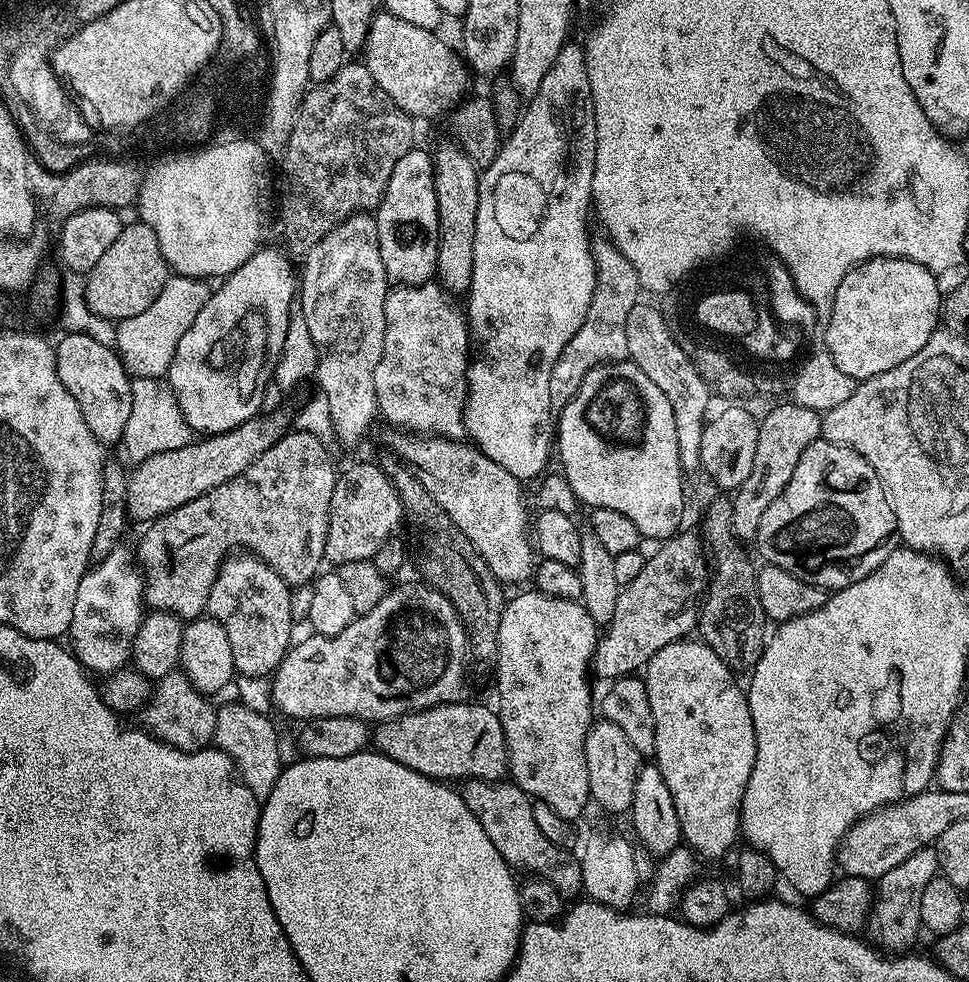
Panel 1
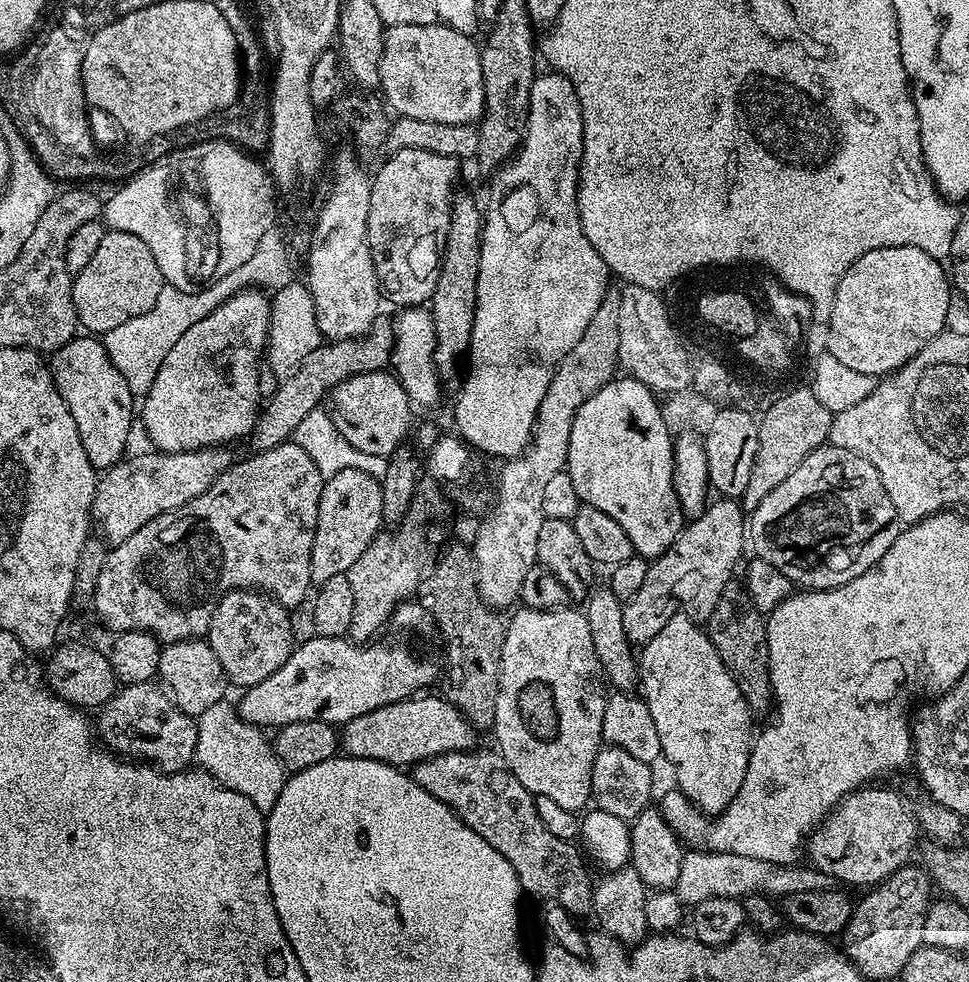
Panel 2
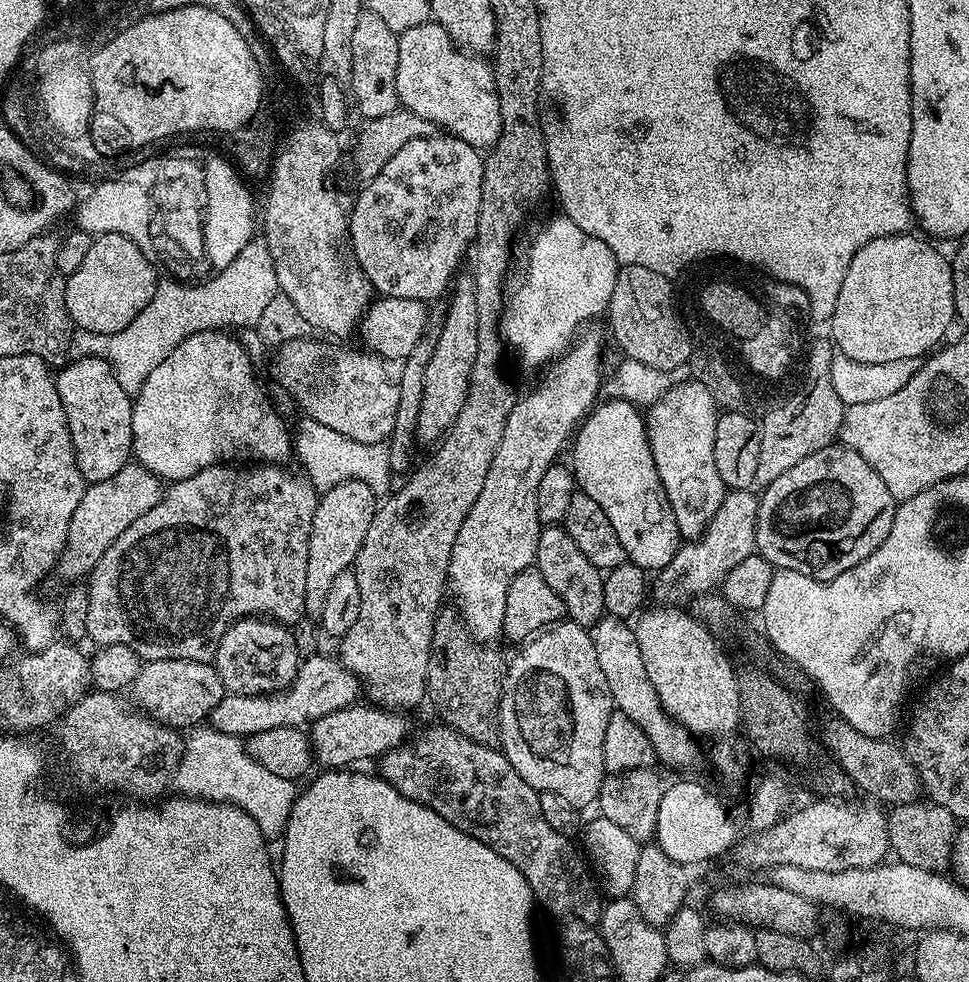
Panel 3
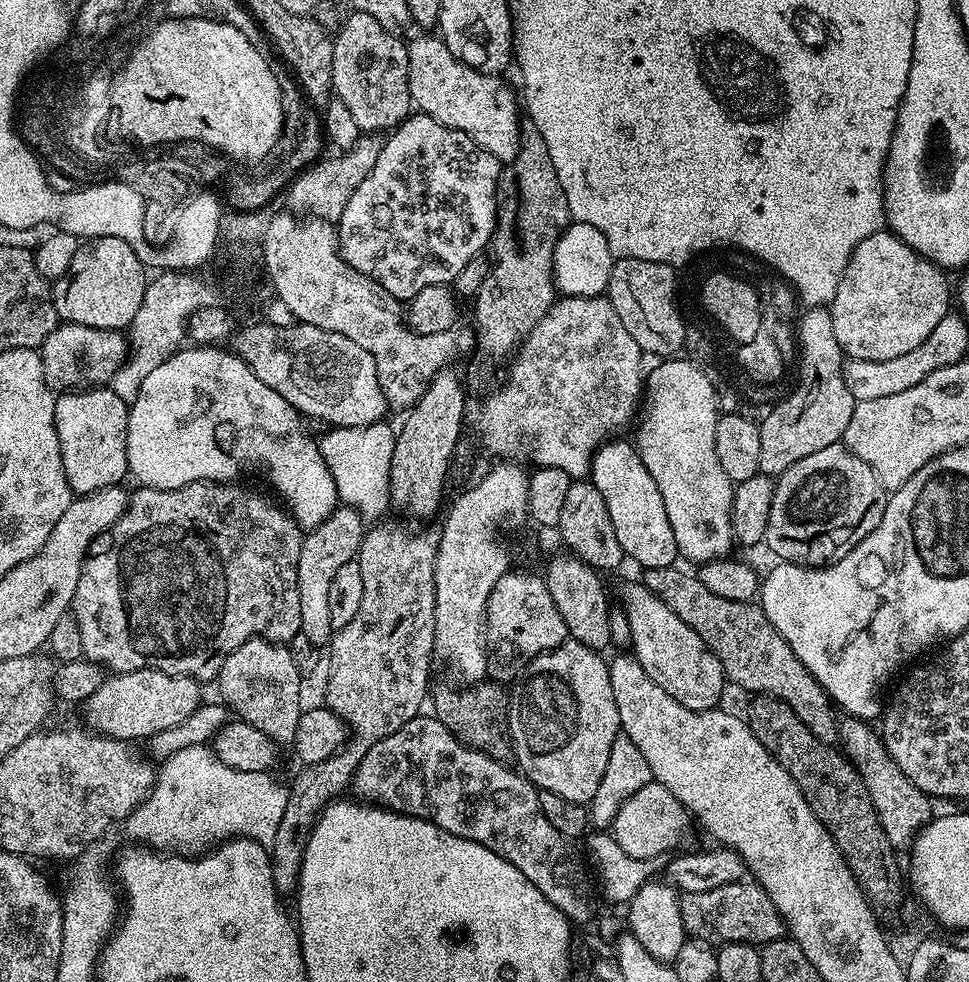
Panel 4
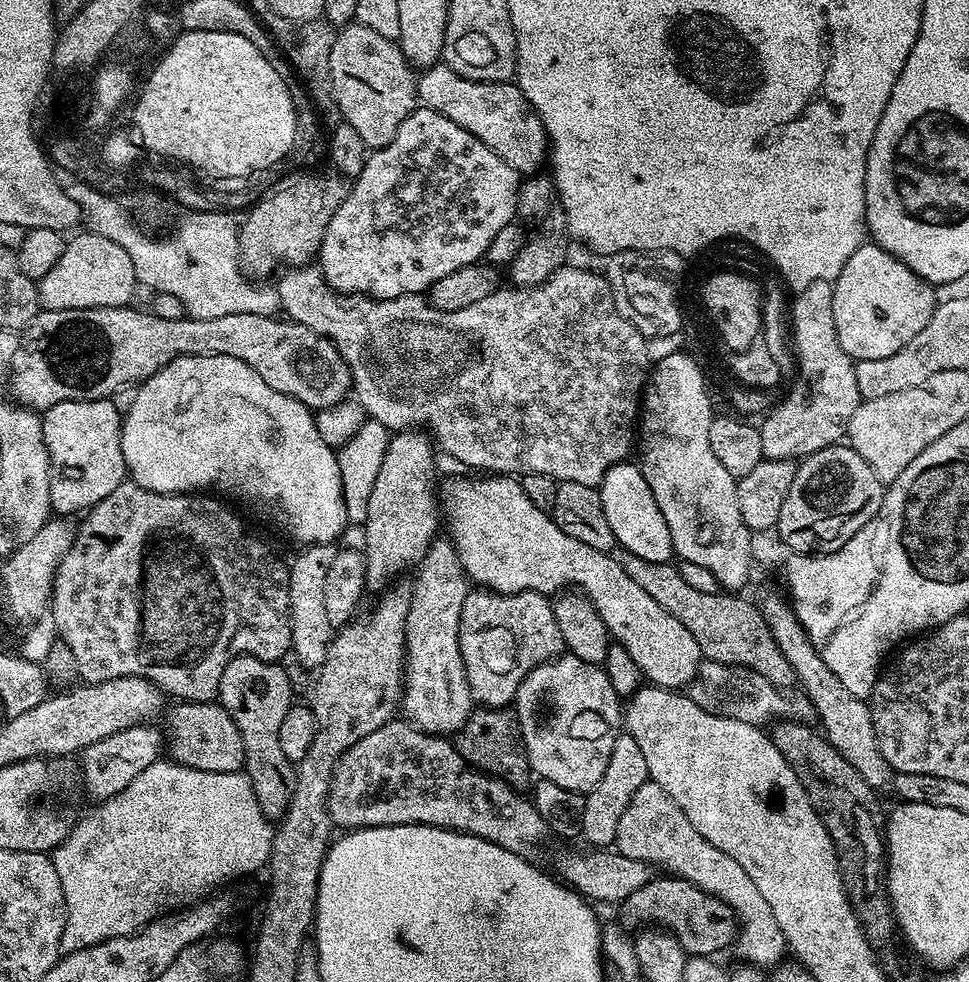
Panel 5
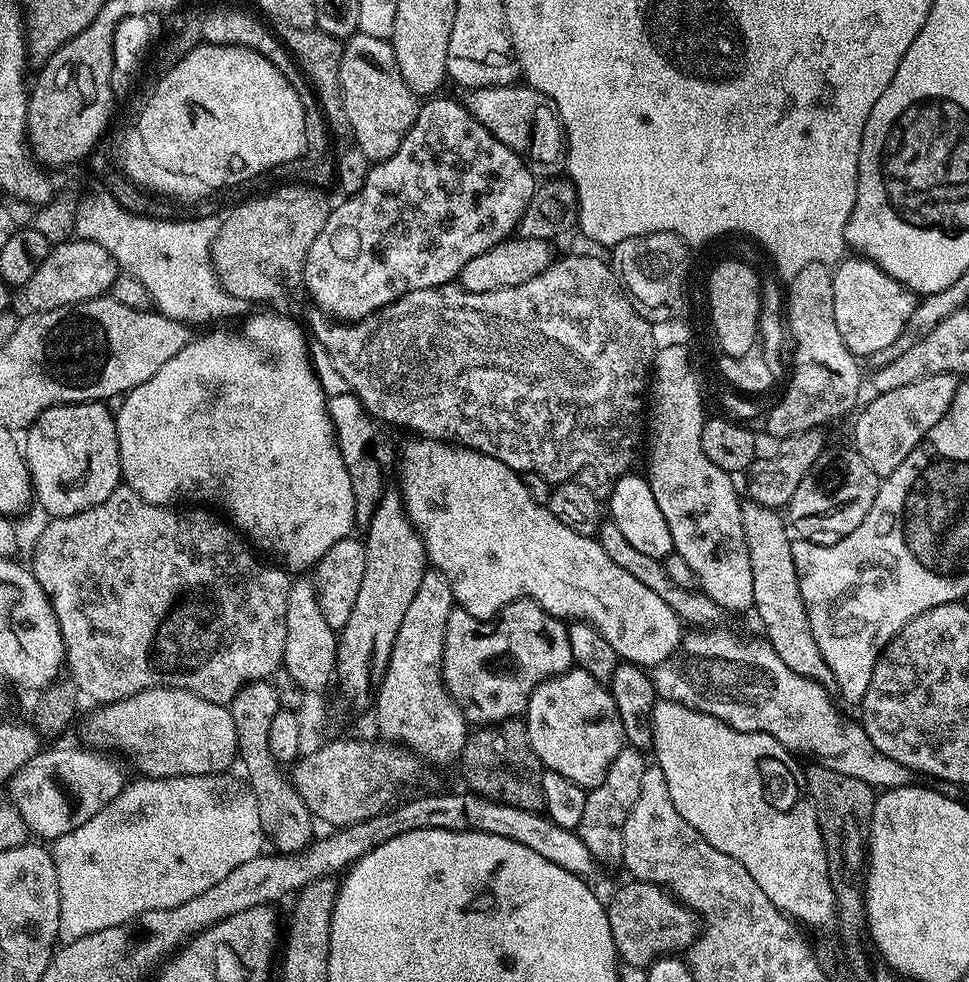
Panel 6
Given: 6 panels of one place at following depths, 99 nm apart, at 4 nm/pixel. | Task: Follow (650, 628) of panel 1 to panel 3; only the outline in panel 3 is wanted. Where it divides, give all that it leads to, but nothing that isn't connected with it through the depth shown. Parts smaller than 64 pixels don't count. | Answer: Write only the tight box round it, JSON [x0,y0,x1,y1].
[650,488,760,606]

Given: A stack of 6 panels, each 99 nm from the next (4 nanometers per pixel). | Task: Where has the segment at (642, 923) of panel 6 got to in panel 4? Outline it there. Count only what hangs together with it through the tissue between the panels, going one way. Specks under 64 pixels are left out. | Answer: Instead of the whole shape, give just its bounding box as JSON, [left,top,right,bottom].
[680,882,786,946]

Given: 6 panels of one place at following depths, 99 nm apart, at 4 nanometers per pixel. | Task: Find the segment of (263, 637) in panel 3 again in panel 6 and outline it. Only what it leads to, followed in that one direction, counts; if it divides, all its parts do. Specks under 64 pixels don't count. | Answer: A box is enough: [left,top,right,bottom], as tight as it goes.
[230,680,314,854]

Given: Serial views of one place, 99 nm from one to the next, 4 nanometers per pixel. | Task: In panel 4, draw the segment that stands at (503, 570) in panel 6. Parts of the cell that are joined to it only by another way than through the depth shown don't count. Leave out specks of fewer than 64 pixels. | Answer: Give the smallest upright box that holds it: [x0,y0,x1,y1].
[619,582,726,712]

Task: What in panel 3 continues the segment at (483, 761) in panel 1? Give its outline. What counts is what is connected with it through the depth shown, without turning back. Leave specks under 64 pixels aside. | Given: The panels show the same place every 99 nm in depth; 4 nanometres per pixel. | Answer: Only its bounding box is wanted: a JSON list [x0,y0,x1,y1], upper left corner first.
[310,702,409,770]

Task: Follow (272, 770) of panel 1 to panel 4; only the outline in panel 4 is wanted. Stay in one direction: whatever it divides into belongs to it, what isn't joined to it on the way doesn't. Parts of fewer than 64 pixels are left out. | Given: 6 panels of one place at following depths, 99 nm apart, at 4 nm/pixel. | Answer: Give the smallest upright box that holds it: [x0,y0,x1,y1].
[122,744,288,854]

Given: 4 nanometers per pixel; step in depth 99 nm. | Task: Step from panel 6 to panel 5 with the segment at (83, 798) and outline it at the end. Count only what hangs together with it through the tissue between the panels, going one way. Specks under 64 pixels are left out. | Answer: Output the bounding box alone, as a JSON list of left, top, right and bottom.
[79,723,166,801]

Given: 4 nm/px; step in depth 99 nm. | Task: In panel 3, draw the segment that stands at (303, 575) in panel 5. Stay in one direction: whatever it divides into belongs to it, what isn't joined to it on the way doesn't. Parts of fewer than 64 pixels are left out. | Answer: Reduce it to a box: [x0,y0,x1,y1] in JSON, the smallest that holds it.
[304,481,378,618]

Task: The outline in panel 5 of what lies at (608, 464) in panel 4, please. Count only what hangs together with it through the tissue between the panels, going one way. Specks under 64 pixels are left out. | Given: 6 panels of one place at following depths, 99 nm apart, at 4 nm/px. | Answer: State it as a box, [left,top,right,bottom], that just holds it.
[598,462,673,564]

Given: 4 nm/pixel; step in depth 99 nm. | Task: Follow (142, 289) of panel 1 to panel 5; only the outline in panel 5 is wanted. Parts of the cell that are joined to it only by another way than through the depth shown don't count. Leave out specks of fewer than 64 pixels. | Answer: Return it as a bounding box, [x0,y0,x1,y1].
[38,230,138,311]

